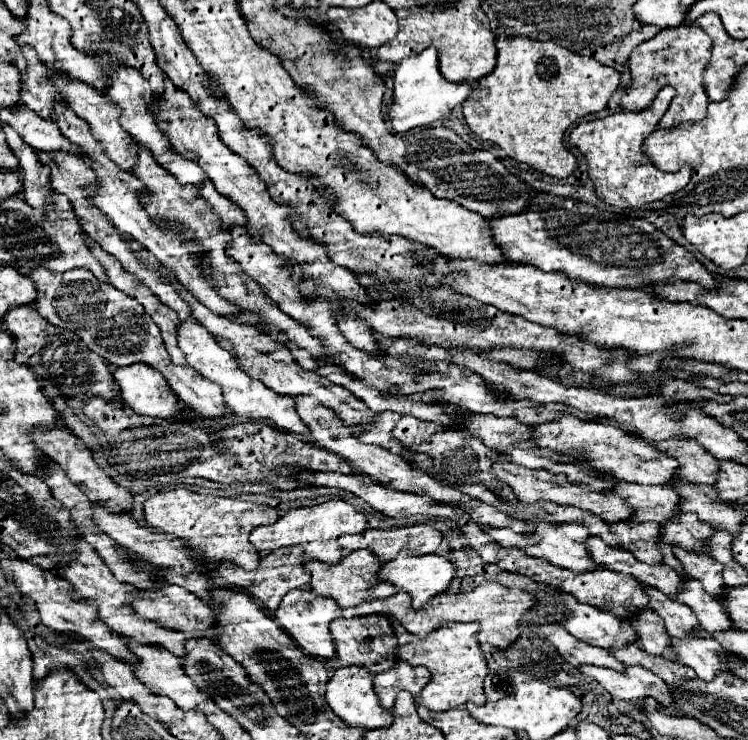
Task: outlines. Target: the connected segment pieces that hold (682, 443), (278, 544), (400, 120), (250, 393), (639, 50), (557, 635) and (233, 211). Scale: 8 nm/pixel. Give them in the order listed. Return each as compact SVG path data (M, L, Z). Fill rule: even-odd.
M676 437L656 443L656 449L664 455L670 455L678 461L676 475L694 481L694 483L716 483L716 463L718 459L708 455L704 447L700 447L694 439L688 437Z
M330 499L326 503L312 505L312 507L288 509L276 523L256 527L256 531L252 531L250 535L250 543L256 547L260 555L266 555L284 547L300 547L304 553L304 559L338 563L340 545L336 543L336 539L344 533L360 533L366 529L368 529L368 523L362 513L358 513L352 505L344 503L342 499Z
M431 45L426 47L422 53L406 57L400 61L394 73L394 103L390 105L390 121L396 133L406 133L414 127L430 125L450 113L456 105L462 105L472 91L470 81L462 83L450 83L440 75L438 69L438 52Z
M188 317L186 321L178 323L178 347L186 357L186 363L190 367L194 367L204 379L218 383L222 387L224 393L224 403L240 417L244 419L268 419L272 421L276 427L284 429L284 431L292 431L292 433L308 433L308 429L304 427L304 423L300 421L296 409L294 409L294 401L288 395L280 395L274 393L272 389L268 389L262 381L252 379L250 375L246 375L232 353L228 353L226 349L222 349L218 345L218 341L194 319Z
M684 23L678 27L662 29L656 37L640 43L636 47L636 51L632 51L630 61L628 61L632 85L630 85L628 93L622 97L620 107L626 107L626 111L628 111L628 107L646 109L650 105L650 101L656 97L656 93L660 91L660 87L672 85L676 89L676 95L674 95L666 115L662 117L660 125L674 127L674 125L680 125L686 121L704 119L708 97L706 97L706 91L702 85L702 71L704 71L704 63L708 63L710 47L712 47L712 41L694 23Z
M530 623L528 629L538 635L540 639L546 639L550 645L556 647L556 651L574 667L578 665L598 665L598 667L610 667L610 669L624 669L624 665L620 661L616 661L606 649L602 647L594 647L588 645L580 639L576 639L574 635L570 635L568 631L564 631L564 627L560 625L552 625L552 623L544 623L544 625L536 625Z
M206 179L206 181L202 183L202 187L198 187L198 191L200 191L200 197L210 205L210 209L220 217L224 231L230 231L234 225L246 229L246 223L248 223L248 221L246 221L244 209L242 209L238 203L234 203L232 199L220 195L220 193L214 189L214 185L212 185L210 179Z

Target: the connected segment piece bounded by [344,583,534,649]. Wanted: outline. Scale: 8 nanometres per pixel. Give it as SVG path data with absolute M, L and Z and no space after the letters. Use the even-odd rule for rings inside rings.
M484 583L480 587L476 587L474 591L470 591L468 595L436 595L436 599L430 599L424 607L413 609L411 605L411 597L403 591L388 597L388 599L376 599L376 601L366 601L354 609L344 611L346 617L354 617L354 615L372 615L372 613L382 613L382 615L390 615L402 621L402 627L416 635L416 637L424 637L428 631L432 631L432 627L440 627L440 623L450 623L450 621L460 621L460 623L480 623L480 631L476 633L476 639L484 645L492 645L496 649L506 649L520 633L518 633L518 625L522 621L522 615L532 607L534 597L526 591L518 591L518 589L506 589L500 583Z

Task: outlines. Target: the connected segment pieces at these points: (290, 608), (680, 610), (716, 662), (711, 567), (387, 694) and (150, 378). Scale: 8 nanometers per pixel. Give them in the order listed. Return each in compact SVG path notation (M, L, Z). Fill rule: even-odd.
M301 589L289 591L282 599L280 607L276 609L276 621L286 629L286 633L296 641L296 645L306 653L314 657L332 657L332 635L330 635L330 623L336 617L342 617L342 609L332 601L324 597L316 597Z
M644 587L644 593L648 597L648 607L660 615L660 619L664 621L664 627L668 631L668 637L676 637L676 635L684 635L684 631L692 631L694 627L700 627L696 623L696 615L688 605L682 605L678 601L672 601L670 597L666 597L664 593L660 593L654 587Z
M684 635L682 639L670 639L670 649L676 659L696 671L704 681L714 679L716 671L728 669L724 661L724 649L714 639L702 639L696 635Z
M674 547L676 559L682 563L684 573L692 579L698 579L708 595L720 595L720 587L724 587L722 581L722 565L714 561L710 555L698 553L698 551L686 551L682 547Z
M396 661L392 669L372 675L374 689L378 695L378 701L384 709L390 709L398 691L410 691L412 695L420 693L420 687L428 683L428 669L426 667L412 667L406 661Z
M132 363L116 367L112 377L120 387L120 397L134 413L162 419L178 415L178 399L160 371L146 363Z

